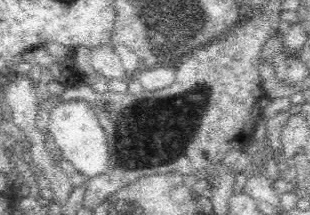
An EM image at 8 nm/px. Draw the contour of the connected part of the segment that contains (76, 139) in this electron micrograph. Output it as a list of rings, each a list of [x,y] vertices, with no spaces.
[[[77,99],[53,103],[47,120],[46,129],[53,136],[54,149],[61,151],[63,159],[69,161],[77,172],[92,178],[102,174],[109,167],[110,152],[106,133],[96,113],[86,101]]]

